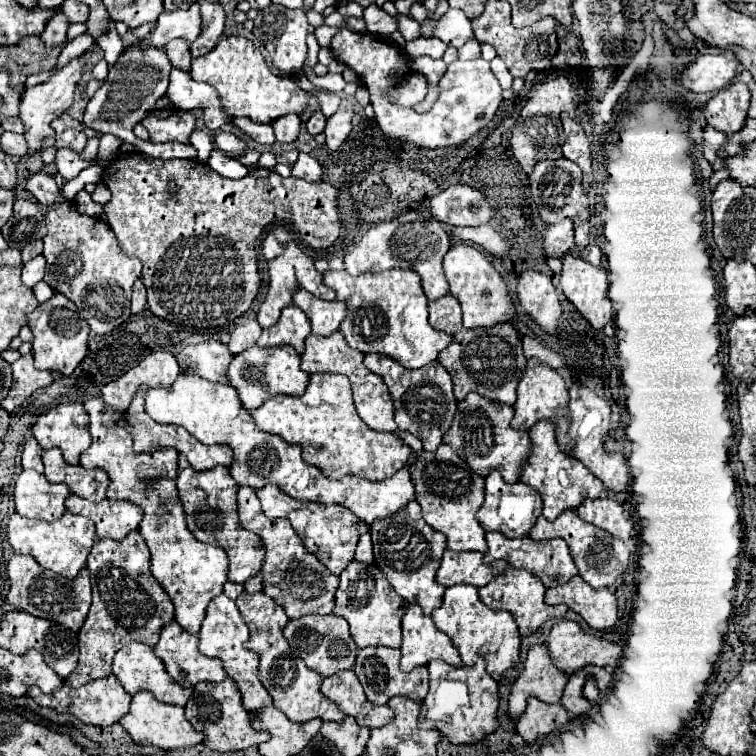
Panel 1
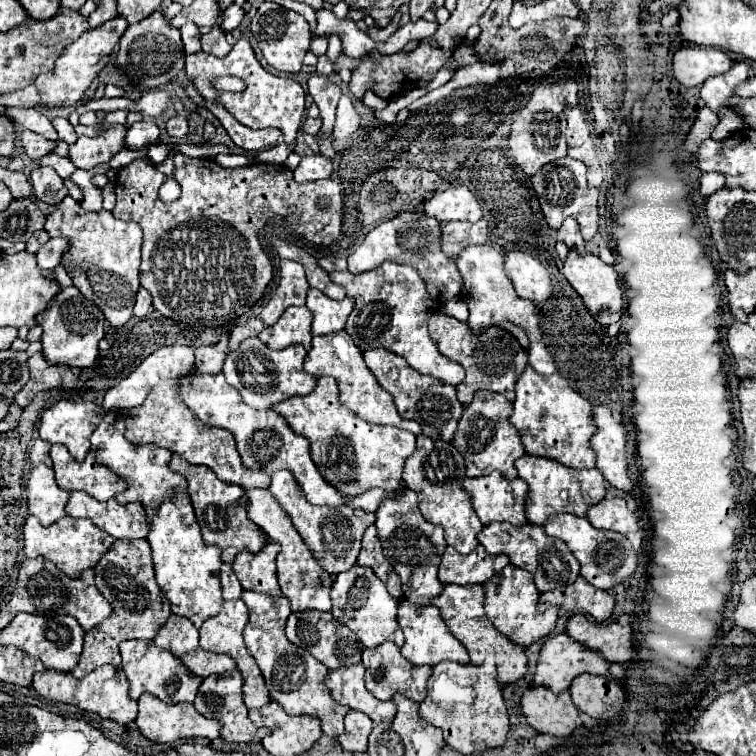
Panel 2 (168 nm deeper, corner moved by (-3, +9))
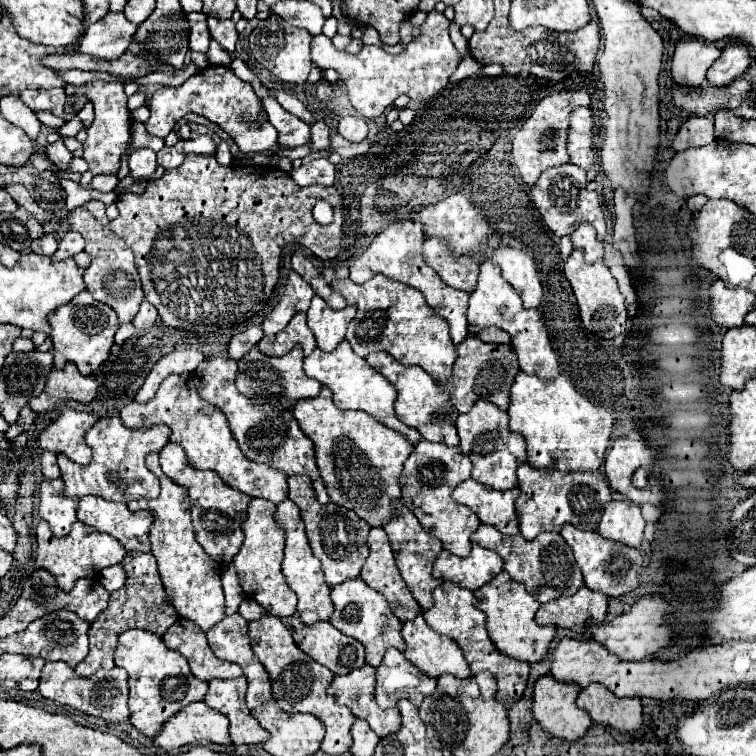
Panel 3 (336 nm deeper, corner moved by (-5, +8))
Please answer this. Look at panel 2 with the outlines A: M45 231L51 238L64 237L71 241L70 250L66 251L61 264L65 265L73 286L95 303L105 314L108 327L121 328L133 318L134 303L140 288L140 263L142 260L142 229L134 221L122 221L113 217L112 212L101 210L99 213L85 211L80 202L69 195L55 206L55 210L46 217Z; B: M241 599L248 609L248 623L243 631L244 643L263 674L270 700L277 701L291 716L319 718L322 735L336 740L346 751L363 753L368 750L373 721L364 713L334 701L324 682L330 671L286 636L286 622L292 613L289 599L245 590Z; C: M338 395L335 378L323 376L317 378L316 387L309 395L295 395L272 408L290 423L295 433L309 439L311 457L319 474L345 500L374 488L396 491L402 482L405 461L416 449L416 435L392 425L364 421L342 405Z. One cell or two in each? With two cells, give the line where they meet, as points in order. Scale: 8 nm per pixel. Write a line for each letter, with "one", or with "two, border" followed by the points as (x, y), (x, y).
A: one
B: two, border (352, 710), (343, 718), (344, 730), (336, 740)
C: one

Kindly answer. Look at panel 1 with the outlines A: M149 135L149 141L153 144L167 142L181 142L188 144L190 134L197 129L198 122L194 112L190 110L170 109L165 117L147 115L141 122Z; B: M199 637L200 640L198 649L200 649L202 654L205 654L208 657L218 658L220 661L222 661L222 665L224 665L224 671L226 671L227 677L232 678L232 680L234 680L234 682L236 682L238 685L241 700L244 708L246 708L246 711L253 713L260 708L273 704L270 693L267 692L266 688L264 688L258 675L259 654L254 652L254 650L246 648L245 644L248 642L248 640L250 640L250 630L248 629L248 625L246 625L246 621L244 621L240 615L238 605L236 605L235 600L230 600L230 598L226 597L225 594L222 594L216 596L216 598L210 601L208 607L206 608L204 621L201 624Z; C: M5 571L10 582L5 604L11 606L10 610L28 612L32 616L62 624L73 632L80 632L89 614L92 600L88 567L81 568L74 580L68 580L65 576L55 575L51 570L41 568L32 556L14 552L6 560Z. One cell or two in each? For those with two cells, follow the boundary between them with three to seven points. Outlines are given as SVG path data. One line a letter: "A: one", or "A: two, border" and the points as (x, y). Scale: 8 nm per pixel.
A: one
B: one
C: one

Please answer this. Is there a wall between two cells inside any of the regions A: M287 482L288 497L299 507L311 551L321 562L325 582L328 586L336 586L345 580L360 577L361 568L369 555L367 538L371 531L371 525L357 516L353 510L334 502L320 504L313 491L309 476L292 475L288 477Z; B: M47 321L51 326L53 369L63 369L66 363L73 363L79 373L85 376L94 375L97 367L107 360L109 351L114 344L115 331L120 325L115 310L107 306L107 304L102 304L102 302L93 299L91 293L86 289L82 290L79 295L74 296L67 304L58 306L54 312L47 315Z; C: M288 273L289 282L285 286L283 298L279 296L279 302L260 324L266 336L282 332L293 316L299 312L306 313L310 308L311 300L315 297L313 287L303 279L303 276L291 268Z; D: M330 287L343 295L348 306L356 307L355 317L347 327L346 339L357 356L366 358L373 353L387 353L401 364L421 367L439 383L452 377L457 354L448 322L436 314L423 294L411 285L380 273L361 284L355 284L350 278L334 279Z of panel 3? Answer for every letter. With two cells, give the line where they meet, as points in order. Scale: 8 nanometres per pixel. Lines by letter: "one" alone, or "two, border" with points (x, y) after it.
A: one
B: one
C: one
D: one

